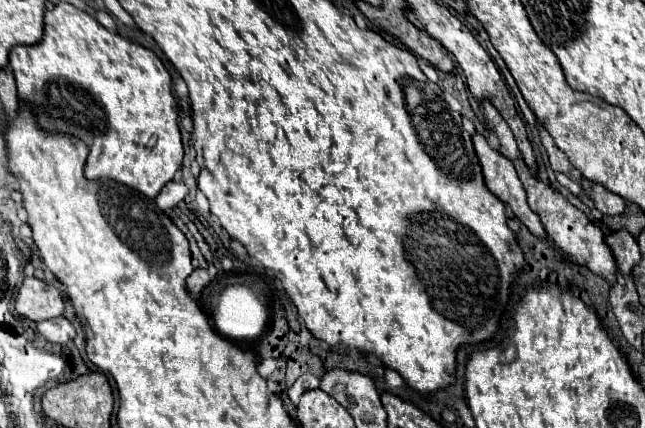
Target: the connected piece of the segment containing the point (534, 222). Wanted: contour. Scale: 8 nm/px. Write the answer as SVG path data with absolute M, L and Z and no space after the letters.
M474 133L472 135L472 143L482 167L482 175L484 175L484 185L498 195L504 203L508 203L512 207L512 213L538 237L546 237L546 231L538 219L536 213L532 213L532 209L526 203L526 193L524 187L518 179L518 173L512 165L510 159L506 159L500 151L492 149L486 141L484 135Z

